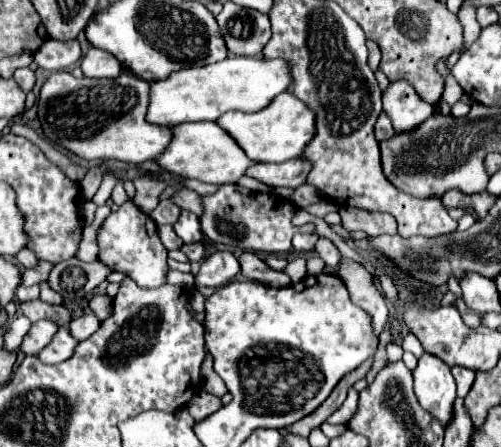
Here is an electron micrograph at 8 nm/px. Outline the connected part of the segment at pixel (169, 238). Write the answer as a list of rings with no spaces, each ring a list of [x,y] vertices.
[[[163,226],[163,228],[159,228],[159,238],[161,238],[161,242],[163,242],[163,246],[165,246],[167,250],[179,250],[179,248],[183,246],[183,242],[181,242],[179,236],[175,234],[173,226]]]

